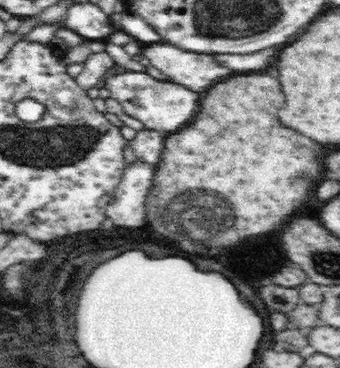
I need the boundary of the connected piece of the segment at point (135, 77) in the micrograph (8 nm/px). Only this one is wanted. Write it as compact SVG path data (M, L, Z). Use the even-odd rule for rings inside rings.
M119 71L113 75L105 75L101 79L103 89L107 89L110 97L121 104L123 111L143 122L146 130L167 133L179 133L189 121L193 121L201 111L201 93L187 89L179 83L163 83L145 73L135 71Z

